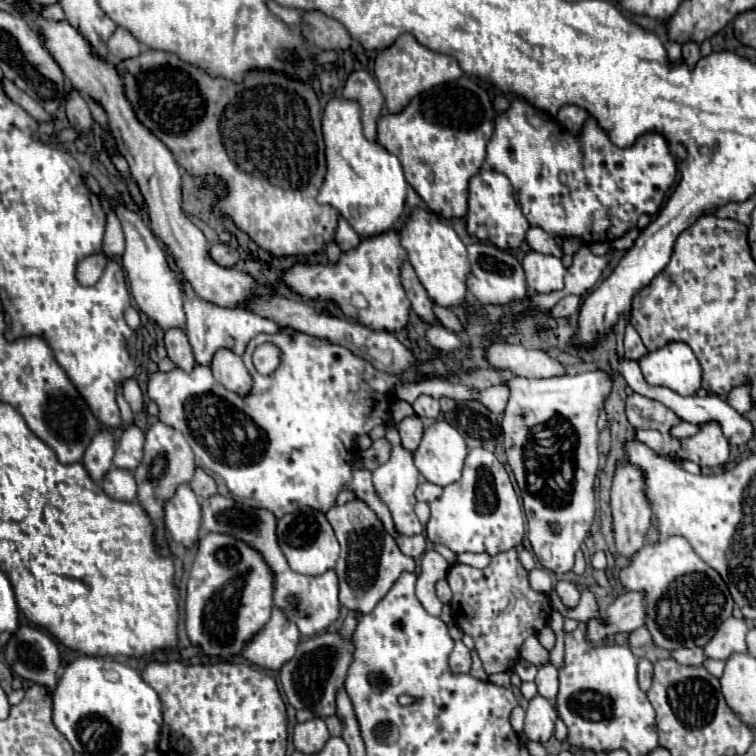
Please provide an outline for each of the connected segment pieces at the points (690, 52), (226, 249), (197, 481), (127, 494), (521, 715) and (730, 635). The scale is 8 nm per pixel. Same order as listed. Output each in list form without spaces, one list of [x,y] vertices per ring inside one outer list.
[[[694,42],[684,44],[684,46],[682,46],[682,58],[684,58],[684,64],[686,64],[690,70],[694,70],[696,62],[700,60],[700,48],[698,48],[698,44],[694,44]]]
[[[216,244],[210,248],[210,256],[214,258],[214,262],[218,262],[220,266],[234,266],[240,260],[240,254],[236,248],[228,246],[228,244]]]
[[[200,468],[196,470],[194,478],[190,480],[190,488],[200,498],[208,498],[208,496],[216,494],[216,482],[214,482],[214,478],[210,474],[206,474],[204,470],[200,470]]]
[[[112,466],[102,480],[102,490],[114,500],[136,500],[136,480],[130,470],[120,470]]]
[[[519,705],[511,712],[510,723],[517,734],[520,734],[523,731],[525,715],[525,710]]]
[[[734,616],[726,618],[714,638],[704,646],[704,654],[716,660],[728,660],[736,652],[746,652],[746,620],[736,620]]]

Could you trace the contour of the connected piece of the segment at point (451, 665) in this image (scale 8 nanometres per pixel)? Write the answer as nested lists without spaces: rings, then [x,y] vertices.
[[[458,640],[448,658],[448,670],[450,670],[450,674],[466,674],[466,672],[470,672],[470,666],[472,666],[470,650],[462,644],[462,640]]]

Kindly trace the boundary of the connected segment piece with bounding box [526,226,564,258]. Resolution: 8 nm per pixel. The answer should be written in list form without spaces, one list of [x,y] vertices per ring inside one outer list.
[[[532,226],[532,228],[528,230],[526,242],[530,244],[532,250],[536,250],[536,252],[540,252],[540,254],[550,254],[550,256],[556,256],[556,258],[562,258],[562,256],[564,256],[564,252],[562,252],[562,248],[556,244],[554,236],[548,234],[548,232],[544,232],[542,228]]]

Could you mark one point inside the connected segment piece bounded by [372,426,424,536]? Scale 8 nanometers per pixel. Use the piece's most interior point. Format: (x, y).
(395, 482)

